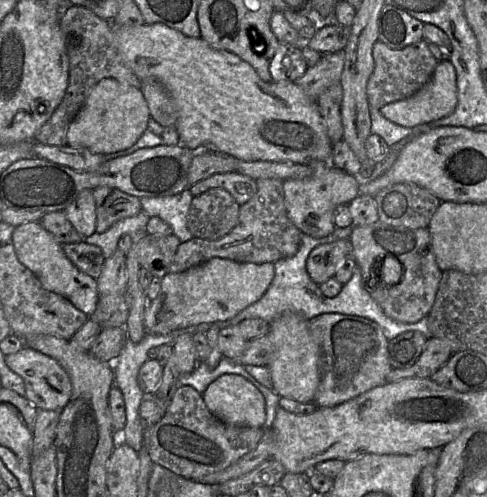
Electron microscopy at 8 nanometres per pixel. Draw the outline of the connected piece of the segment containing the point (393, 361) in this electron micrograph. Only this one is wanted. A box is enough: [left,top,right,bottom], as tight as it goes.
[388,331,428,368]

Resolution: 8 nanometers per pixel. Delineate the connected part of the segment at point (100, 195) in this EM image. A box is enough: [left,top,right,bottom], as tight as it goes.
[93,186,142,233]

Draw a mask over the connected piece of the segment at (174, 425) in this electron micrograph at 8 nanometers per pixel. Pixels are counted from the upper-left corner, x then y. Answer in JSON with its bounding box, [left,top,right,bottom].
[144,385,264,480]

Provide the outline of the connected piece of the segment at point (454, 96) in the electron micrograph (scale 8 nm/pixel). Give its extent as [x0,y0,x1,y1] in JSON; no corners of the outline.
[380,60,458,128]

